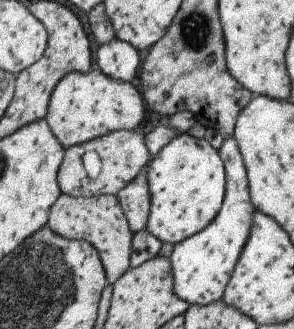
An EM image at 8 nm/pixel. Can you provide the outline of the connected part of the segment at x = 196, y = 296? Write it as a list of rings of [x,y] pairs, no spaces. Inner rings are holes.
[[[224,139],[218,149],[225,169],[225,197],[216,218],[204,230],[175,244],[169,258],[173,270],[173,291],[190,305],[208,305],[223,298],[225,288],[244,250],[256,208],[249,193],[247,170],[237,142]]]

